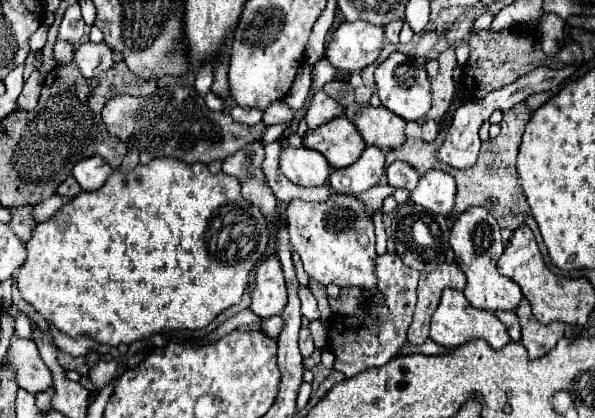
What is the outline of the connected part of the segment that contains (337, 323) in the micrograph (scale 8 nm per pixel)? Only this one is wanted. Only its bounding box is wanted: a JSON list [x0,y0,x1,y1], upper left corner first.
[329,254,419,378]

